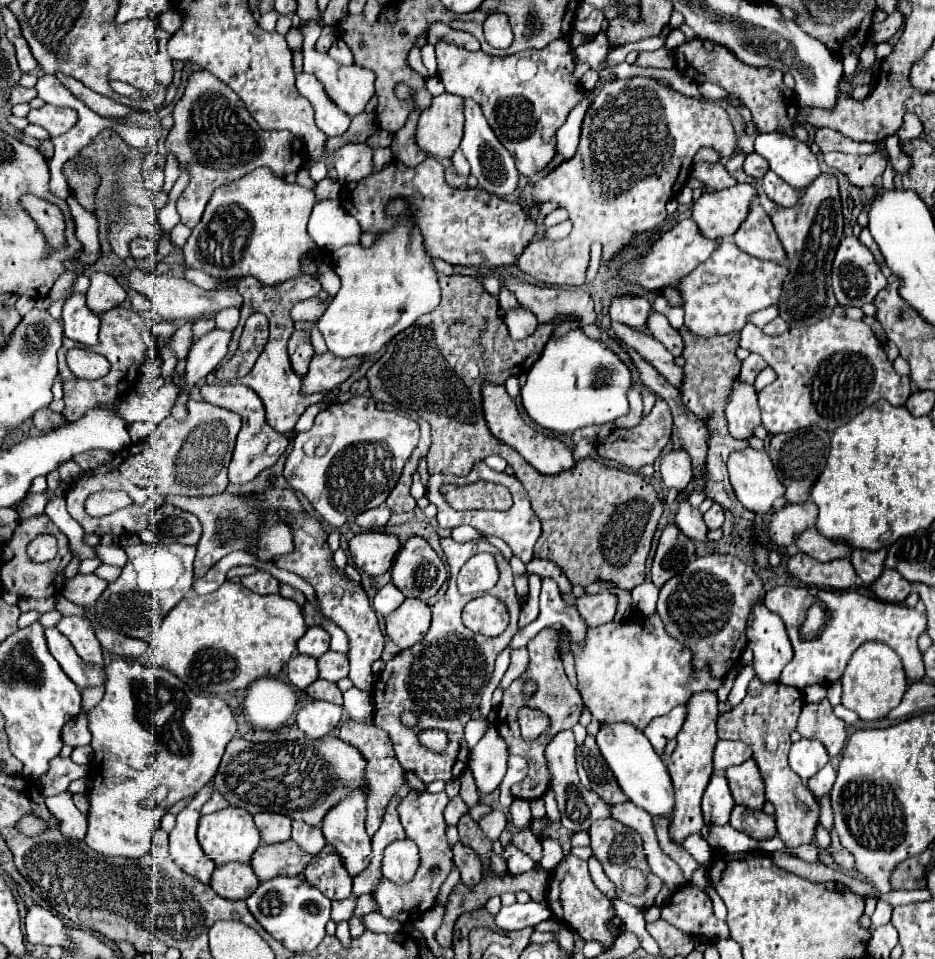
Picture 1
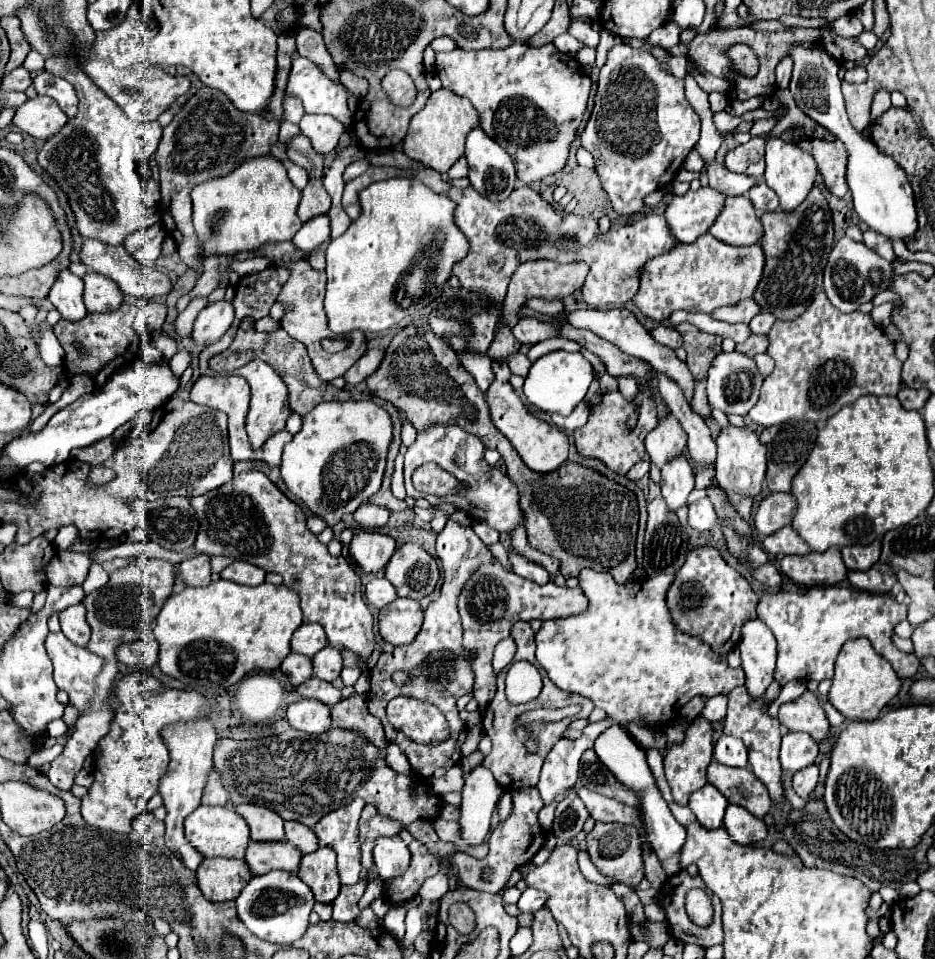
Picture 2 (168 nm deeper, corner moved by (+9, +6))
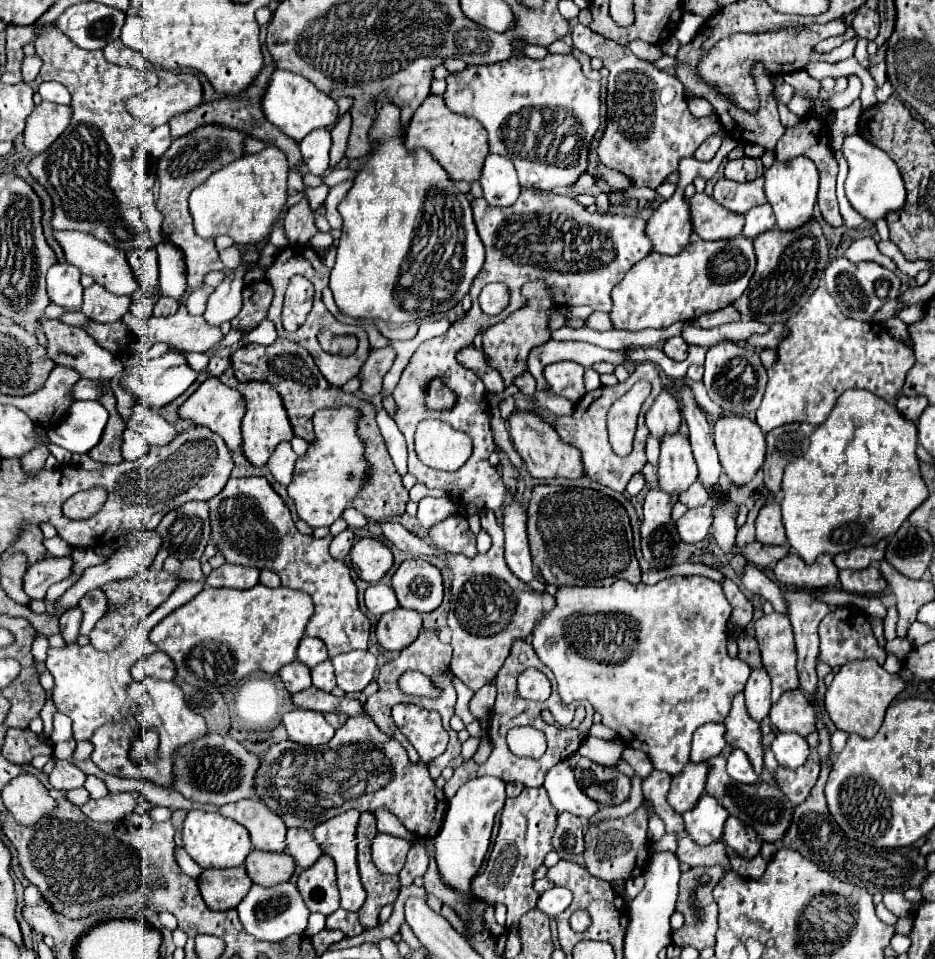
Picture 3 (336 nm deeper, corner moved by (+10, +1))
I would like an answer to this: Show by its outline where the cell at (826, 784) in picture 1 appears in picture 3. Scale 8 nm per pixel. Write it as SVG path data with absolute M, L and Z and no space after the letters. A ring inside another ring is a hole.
M817 757L807 759L807 763L797 769L779 769L775 775L781 791L793 805L799 805L801 801L805 801L817 777L819 777L819 759Z

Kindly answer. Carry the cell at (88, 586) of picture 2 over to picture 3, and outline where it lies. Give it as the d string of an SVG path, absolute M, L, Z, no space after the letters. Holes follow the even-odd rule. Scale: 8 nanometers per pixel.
M93 589L89 591L81 601L79 607L83 609L83 623L81 623L81 635L89 635L91 629L95 627L95 623L103 617L105 609L107 609L107 597L101 589Z

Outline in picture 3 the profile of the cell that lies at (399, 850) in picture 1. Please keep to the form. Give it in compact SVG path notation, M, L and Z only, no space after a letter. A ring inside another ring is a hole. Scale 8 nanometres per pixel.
M379 833L373 839L373 863L385 875L397 875L403 865L411 843L405 839L397 839L387 833Z

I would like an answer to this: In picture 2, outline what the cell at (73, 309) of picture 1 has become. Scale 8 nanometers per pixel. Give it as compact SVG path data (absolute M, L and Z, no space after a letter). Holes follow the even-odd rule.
M66 268L56 276L56 282L52 284L48 300L54 304L54 308L62 314L64 320L82 320L82 316L86 316L82 290L84 290L82 278L74 276Z

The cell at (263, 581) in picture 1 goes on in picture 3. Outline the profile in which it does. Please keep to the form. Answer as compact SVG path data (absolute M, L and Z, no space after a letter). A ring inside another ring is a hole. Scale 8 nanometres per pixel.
M225 563L219 569L213 569L207 577L207 585L211 587L231 587L231 589L251 589L259 583L259 569L241 567Z

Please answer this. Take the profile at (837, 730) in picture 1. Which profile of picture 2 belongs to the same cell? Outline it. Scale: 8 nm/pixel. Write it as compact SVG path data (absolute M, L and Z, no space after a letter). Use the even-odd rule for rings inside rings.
M808 690L800 698L788 702L788 704L782 704L780 712L778 712L778 720L788 730L798 730L798 732L810 734L816 742L822 742L830 730L830 724L826 720L820 700Z

